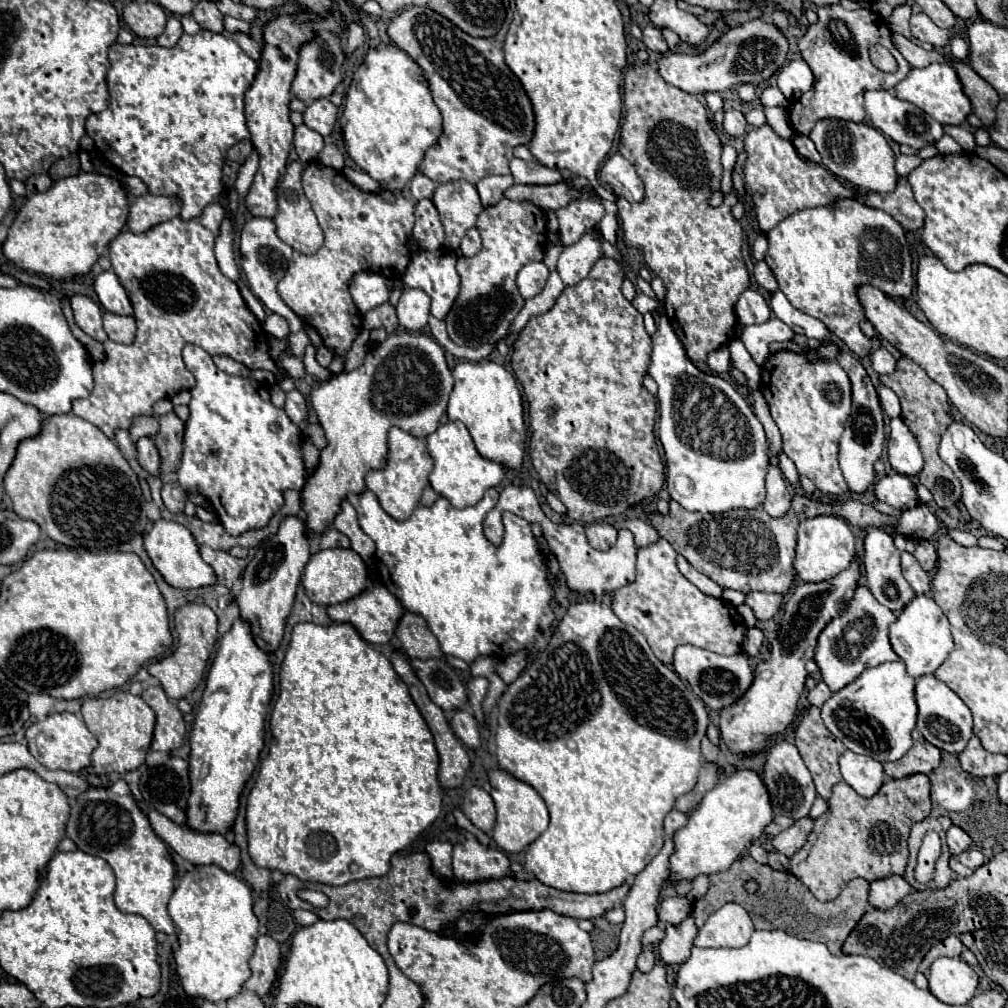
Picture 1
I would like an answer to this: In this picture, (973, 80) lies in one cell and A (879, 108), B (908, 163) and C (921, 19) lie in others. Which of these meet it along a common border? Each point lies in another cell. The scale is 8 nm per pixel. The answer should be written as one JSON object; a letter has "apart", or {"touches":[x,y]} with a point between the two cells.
{"A":"apart","B":"apart","C":"apart"}

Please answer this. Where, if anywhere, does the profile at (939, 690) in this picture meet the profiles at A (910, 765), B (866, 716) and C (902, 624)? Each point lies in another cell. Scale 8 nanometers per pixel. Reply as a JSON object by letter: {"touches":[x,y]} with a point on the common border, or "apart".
{"A":{"touches":[928,741]},"B":{"touches":[916,703]},"C":{"touches":[924,675]}}

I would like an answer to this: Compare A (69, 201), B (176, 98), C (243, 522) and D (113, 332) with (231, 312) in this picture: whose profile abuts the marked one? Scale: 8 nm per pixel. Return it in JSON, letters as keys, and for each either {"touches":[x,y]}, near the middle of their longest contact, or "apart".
{"A":{"touches":[113,239]},"B":{"touches":[191,217]},"C":{"touches":[185,365]},"D":{"touches":[134,336]}}

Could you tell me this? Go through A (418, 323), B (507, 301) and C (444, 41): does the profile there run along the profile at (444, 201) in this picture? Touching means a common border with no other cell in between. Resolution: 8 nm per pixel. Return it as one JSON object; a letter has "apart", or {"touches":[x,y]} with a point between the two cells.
{"A":"apart","B":{"touches":[478,216]},"C":{"touches":[456,180]}}

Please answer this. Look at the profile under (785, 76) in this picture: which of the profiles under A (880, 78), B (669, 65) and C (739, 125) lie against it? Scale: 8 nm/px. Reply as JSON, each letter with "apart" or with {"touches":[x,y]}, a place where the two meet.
{"A":{"touches":[812,75]},"B":{"touches":[783,65]},"C":"apart"}

